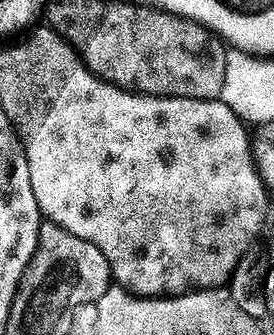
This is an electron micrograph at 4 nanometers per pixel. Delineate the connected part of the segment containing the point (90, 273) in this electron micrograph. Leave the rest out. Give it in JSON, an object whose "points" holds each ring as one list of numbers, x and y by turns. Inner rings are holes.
{"points":[[43,220,42,226,38,228,36,252,24,271,22,281,35,281,38,284,34,289,32,309,34,313,45,315,59,312,64,307,75,311,89,301,90,304,96,303,112,284,110,264,108,259,104,259,104,251,100,251,96,243,88,243,88,239,80,239,80,235,72,235,72,231,64,231,64,227,48,220],[53,277,58,286,50,293,50,288,54,285]]}

